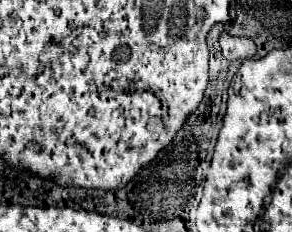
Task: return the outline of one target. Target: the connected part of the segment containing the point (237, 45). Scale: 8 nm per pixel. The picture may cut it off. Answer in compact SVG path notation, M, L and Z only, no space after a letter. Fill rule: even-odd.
M221 35L219 45L223 51L223 57L227 61L237 61L237 59L249 59L255 55L255 43L247 37L231 37L231 35Z

